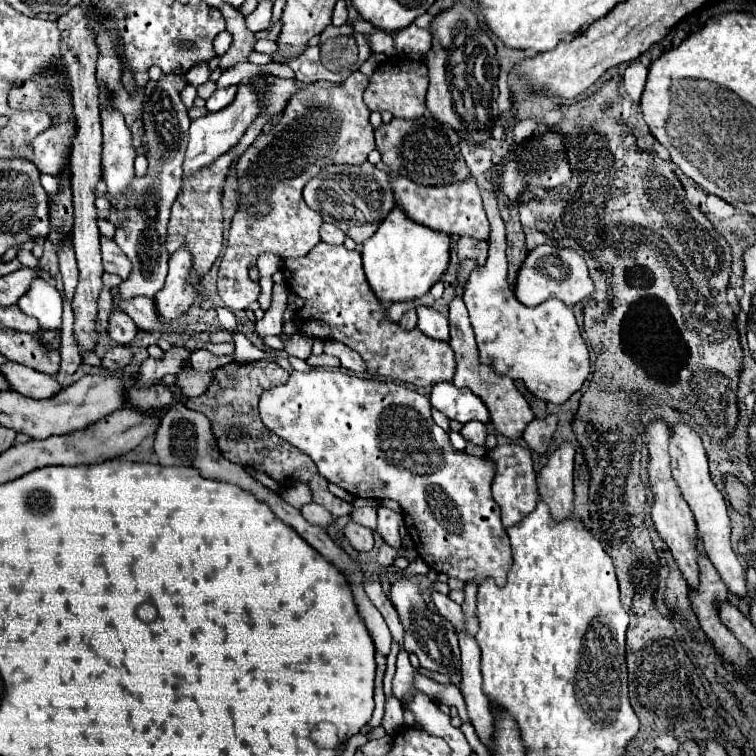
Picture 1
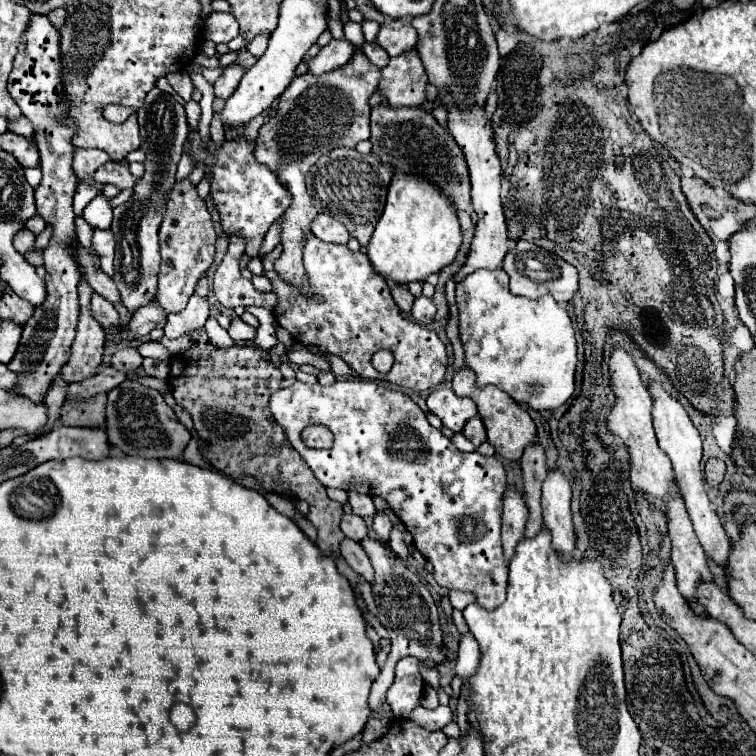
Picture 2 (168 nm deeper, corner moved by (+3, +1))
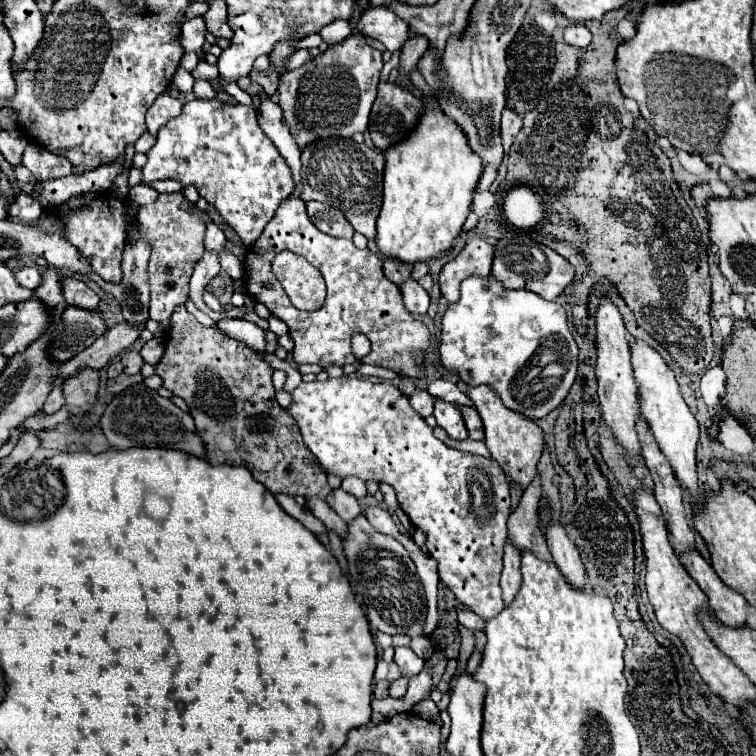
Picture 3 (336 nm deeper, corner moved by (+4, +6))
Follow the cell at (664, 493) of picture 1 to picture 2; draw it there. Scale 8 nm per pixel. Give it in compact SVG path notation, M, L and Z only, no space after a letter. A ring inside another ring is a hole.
M614 348L612 358L610 358L610 386L612 386L612 392L616 398L614 398L612 410L606 418L606 426L608 426L610 434L620 436L624 446L628 448L630 482L636 490L640 490L644 496L648 496L648 500L654 506L658 506L662 512L666 512L664 500L668 498L670 486L674 484L674 472L670 466L670 458L660 450L660 446L656 442L656 434L652 428L652 398L640 380L640 372L634 364L634 358L622 348Z

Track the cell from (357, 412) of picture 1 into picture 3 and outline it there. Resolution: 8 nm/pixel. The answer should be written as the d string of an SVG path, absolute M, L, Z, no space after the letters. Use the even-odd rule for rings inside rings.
M343 375L339 379L301 383L291 393L291 405L285 409L303 435L305 445L315 455L323 471L339 479L359 477L363 481L389 483L399 499L401 509L411 523L427 535L425 547L439 565L439 579L455 597L483 619L499 615L505 607L499 587L501 557L507 539L507 517L511 513L509 481L497 461L453 449L433 435L425 419L413 411L409 399L391 383L373 383L367 377Z

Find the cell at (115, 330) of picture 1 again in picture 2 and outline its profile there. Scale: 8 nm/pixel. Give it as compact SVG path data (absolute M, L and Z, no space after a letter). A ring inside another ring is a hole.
M92 294L92 298L90 298L90 312L92 312L92 316L96 318L96 322L98 322L102 328L120 326L118 312L116 312L114 306L112 306L108 300L104 300L100 294Z

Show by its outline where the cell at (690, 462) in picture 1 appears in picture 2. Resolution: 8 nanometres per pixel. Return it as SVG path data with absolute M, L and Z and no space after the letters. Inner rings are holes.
M650 382L648 384L648 392L654 400L654 430L656 430L656 438L658 438L658 444L660 448L670 456L672 460L672 470L674 470L674 478L676 478L676 484L678 488L682 490L682 496L684 496L684 502L686 502L686 508L688 508L688 514L690 514L690 520L694 524L694 530L696 530L696 536L704 548L704 552L720 566L726 566L726 558L730 554L730 540L720 524L720 518L718 514L712 510L712 504L708 500L708 494L706 494L706 488L704 488L704 472L700 470L700 460L702 460L702 440L700 440L700 434L696 430L696 426L692 424L688 412L684 410L684 406L674 398L670 396L660 382Z

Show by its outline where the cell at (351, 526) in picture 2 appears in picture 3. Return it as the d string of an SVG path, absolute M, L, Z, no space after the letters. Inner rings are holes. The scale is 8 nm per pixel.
M343 489L331 491L329 497L327 497L327 503L345 523L351 523L355 517L361 515L361 507L359 507L357 499L353 495L345 493Z

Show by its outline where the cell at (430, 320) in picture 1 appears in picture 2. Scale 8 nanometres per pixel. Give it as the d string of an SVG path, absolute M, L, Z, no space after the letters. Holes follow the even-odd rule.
M418 296L418 298L414 300L414 306L412 306L410 312L412 312L412 316L414 316L414 320L416 320L418 324L430 324L430 322L434 320L436 306L434 306L434 302L432 302L430 298Z

